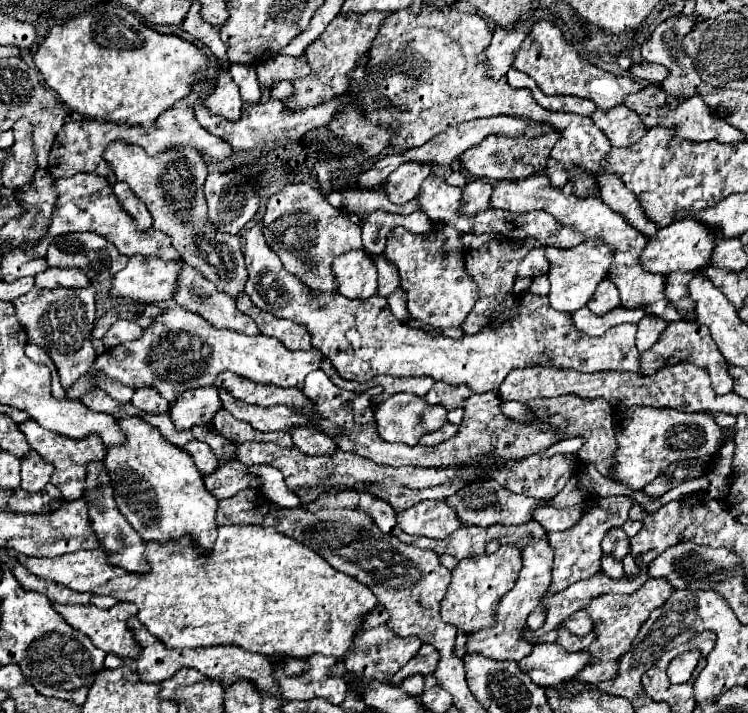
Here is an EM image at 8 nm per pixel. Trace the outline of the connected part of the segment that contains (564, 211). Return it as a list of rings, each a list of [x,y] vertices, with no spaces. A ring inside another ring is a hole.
[[[532,175],[528,179],[520,179],[520,181],[500,181],[492,187],[492,197],[490,197],[490,205],[496,209],[504,209],[510,213],[522,213],[522,211],[546,211],[550,215],[554,215],[562,225],[566,227],[574,227],[576,231],[580,231],[586,239],[606,239],[606,243],[610,243],[610,247],[614,247],[614,269],[610,271],[610,281],[616,285],[616,289],[620,291],[620,301],[622,307],[626,309],[648,309],[650,313],[666,319],[666,321],[696,321],[696,313],[690,315],[682,315],[664,295],[664,287],[666,287],[666,277],[664,275],[654,275],[646,269],[642,269],[640,263],[640,255],[642,249],[646,247],[646,237],[642,233],[638,233],[634,227],[630,227],[622,215],[610,211],[610,207],[606,207],[598,197],[588,197],[588,199],[576,199],[574,195],[566,197],[560,189],[550,187],[546,175]]]

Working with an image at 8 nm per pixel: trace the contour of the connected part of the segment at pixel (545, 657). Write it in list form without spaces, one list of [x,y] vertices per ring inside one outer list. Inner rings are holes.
[[[556,643],[534,645],[532,653],[518,663],[520,671],[540,687],[554,687],[562,681],[574,679],[574,675],[586,665],[586,653],[568,653]]]

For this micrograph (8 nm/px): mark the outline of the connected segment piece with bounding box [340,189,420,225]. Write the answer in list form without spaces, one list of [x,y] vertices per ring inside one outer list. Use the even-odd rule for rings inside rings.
[[[382,189],[378,191],[346,191],[344,199],[342,199],[342,215],[348,217],[352,223],[362,225],[364,219],[372,213],[372,211],[388,211],[388,213],[398,213],[398,215],[410,215],[414,211],[420,209],[420,203],[414,199],[402,207],[390,203],[390,199],[386,199],[386,193]]]

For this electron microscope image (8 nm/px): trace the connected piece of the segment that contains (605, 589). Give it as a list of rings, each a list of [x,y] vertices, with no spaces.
[[[642,567],[640,573],[636,577],[632,577],[632,581],[626,575],[622,575],[620,579],[610,579],[606,573],[600,573],[600,575],[594,575],[592,579],[578,581],[578,583],[570,585],[566,591],[560,591],[558,595],[546,595],[546,603],[548,603],[546,623],[538,631],[528,631],[528,627],[526,627],[524,639],[530,641],[532,637],[538,637],[542,633],[548,633],[552,629],[562,627],[564,621],[572,613],[584,609],[598,595],[606,595],[606,593],[634,593],[648,579],[650,579],[650,575],[648,575],[646,567]]]

